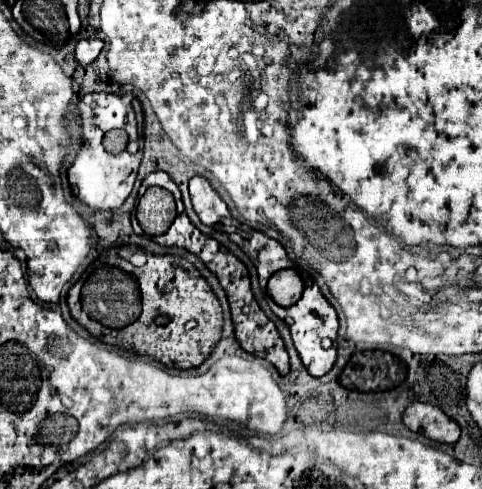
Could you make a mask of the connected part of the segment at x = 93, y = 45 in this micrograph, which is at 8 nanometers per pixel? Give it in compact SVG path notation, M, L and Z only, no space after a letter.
M96 36L92 38L82 38L78 44L76 44L76 60L82 64L82 66L88 66L96 60L96 56L100 54L104 42Z

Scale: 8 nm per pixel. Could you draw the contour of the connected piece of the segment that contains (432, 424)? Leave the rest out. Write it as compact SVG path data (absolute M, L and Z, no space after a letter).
M414 402L404 412L404 424L412 432L420 432L436 442L454 444L460 438L460 426L440 408L424 402Z

